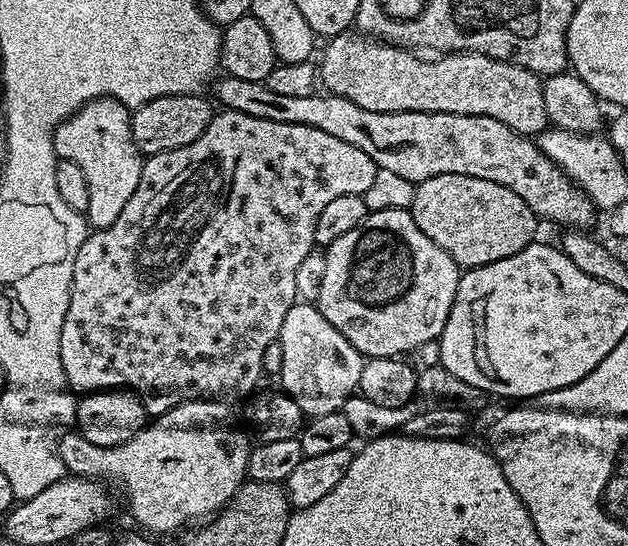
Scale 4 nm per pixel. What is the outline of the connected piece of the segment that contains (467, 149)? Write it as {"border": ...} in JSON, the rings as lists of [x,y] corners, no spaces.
{"border":[[[222,74],[216,83],[216,102],[221,102],[220,106],[224,110],[263,117],[263,121],[287,121],[291,125],[311,125],[311,129],[323,129],[323,133],[331,133],[331,137],[339,137],[339,141],[347,141],[347,145],[363,149],[363,153],[367,153],[367,157],[375,161],[377,168],[387,169],[398,177],[407,177],[407,181],[414,185],[431,177],[444,175],[479,177],[483,181],[495,181],[495,185],[503,185],[511,189],[511,193],[519,193],[519,197],[523,197],[523,201],[527,201],[529,208],[537,214],[538,220],[550,219],[553,223],[562,223],[562,228],[565,229],[589,229],[594,226],[595,206],[585,192],[565,175],[564,169],[556,161],[540,151],[530,136],[507,129],[507,125],[503,125],[503,121],[495,121],[495,117],[422,111],[375,113],[371,109],[363,109],[363,105],[355,101],[347,101],[347,97],[328,93],[318,93],[311,97],[290,97],[267,89],[264,82],[243,81],[234,75]]]}

